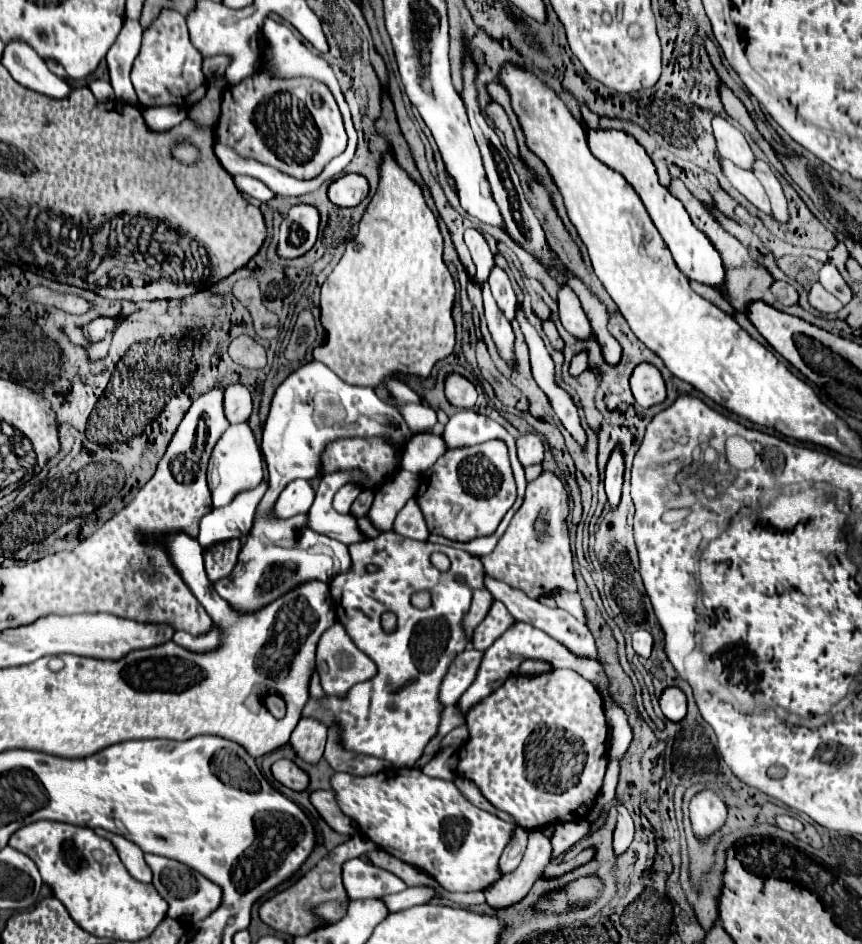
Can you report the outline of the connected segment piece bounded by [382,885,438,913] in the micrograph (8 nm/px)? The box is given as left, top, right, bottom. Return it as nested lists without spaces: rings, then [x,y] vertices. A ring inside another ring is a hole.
[[[420,885],[420,887],[408,887],[406,891],[396,893],[396,895],[388,895],[382,901],[388,905],[390,913],[396,913],[396,911],[402,911],[402,909],[408,909],[414,905],[426,905],[434,897],[438,897],[438,891],[434,887],[422,887]]]

